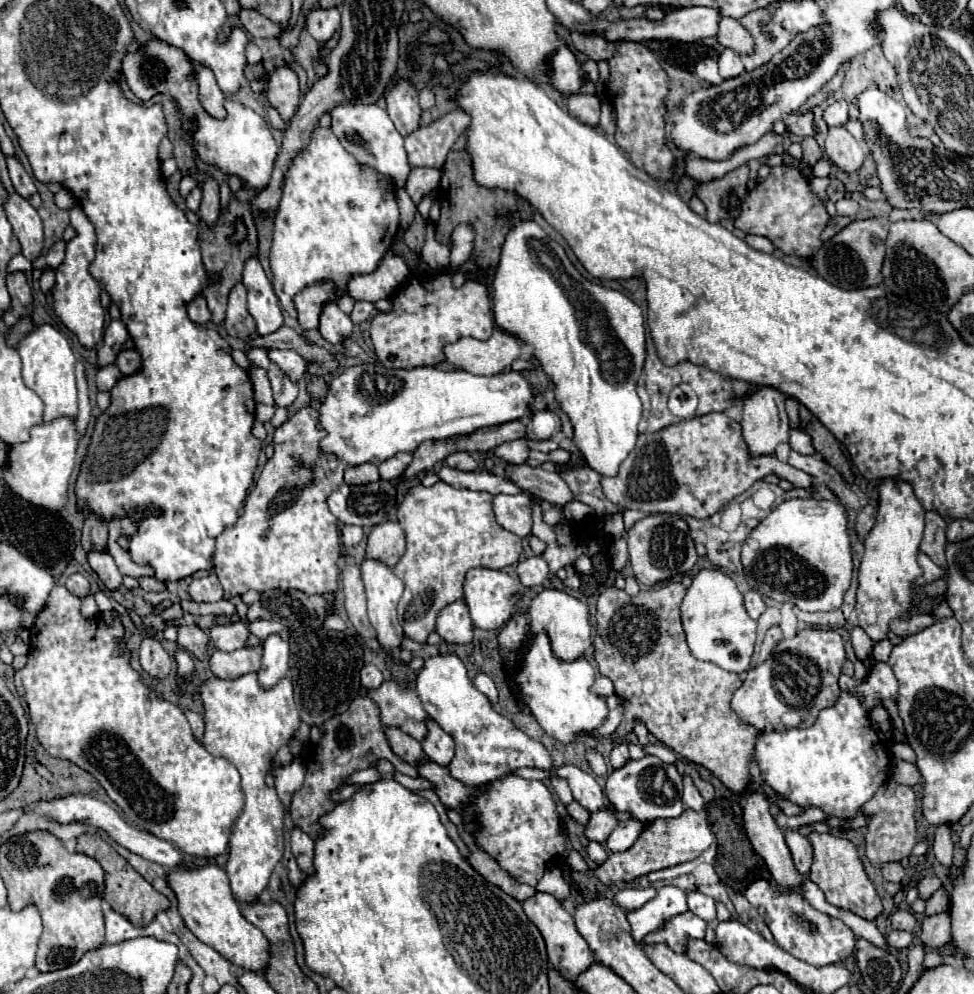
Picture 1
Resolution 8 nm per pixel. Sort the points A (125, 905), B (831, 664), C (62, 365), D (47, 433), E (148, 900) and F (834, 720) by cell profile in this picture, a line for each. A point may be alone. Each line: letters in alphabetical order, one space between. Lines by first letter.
A E
B
C
D
F

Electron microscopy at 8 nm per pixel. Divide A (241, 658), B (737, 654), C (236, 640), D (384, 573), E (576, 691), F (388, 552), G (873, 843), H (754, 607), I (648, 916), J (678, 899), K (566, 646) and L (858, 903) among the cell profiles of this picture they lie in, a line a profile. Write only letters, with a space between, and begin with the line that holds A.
A
B
C
D
E
F
G
H
I J
K
L

